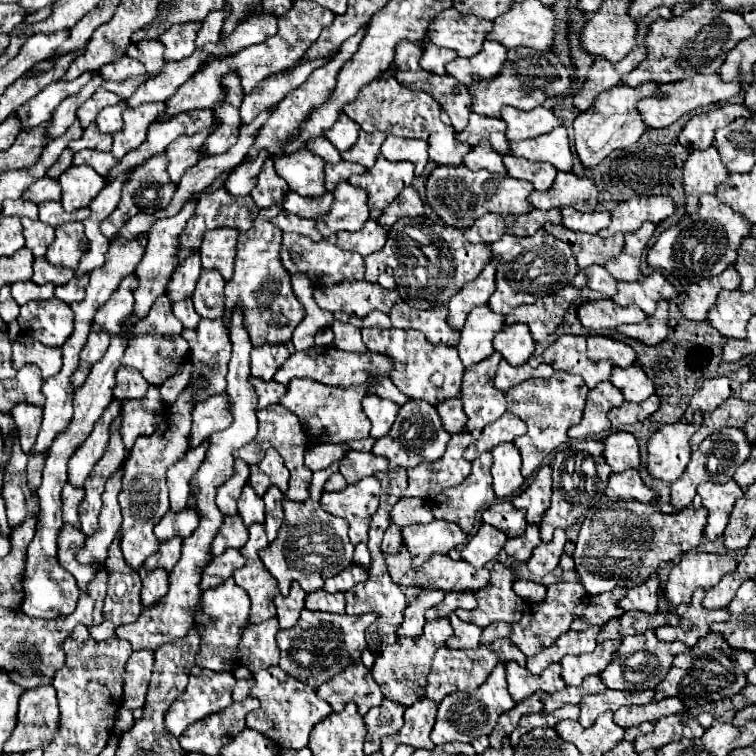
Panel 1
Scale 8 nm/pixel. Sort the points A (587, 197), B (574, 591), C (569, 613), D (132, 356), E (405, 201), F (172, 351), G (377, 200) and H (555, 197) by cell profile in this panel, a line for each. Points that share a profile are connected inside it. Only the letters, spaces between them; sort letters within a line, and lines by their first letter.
A H
B C
D F
E
G

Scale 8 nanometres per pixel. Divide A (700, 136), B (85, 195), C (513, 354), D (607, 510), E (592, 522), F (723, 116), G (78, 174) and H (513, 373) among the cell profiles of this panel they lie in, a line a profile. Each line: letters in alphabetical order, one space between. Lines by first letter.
A F
B G
C
D E
H

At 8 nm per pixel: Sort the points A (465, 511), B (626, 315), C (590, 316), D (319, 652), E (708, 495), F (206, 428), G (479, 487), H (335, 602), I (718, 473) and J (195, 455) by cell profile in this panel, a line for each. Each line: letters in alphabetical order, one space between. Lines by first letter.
A G
B C
D
E
F
H
I
J

